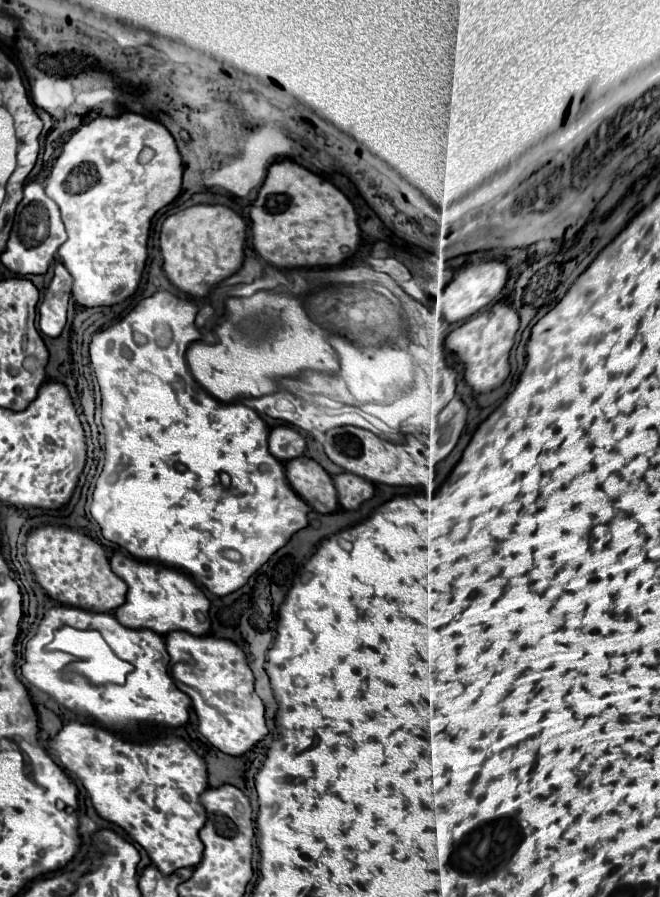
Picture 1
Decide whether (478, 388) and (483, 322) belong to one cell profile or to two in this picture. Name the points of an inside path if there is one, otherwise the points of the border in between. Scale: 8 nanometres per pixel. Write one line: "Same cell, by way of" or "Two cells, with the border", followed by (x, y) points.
Same cell, by way of (475, 368), (472, 345)

